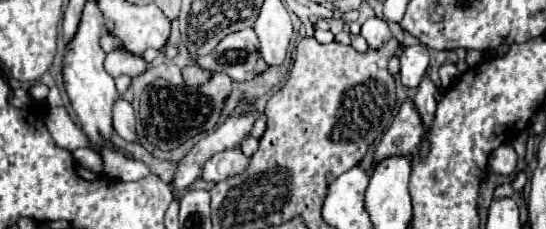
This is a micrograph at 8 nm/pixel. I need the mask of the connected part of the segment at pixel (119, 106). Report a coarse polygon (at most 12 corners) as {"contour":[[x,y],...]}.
{"contour":[[126,100],[114,104],[114,130],[138,142],[136,116]]}

